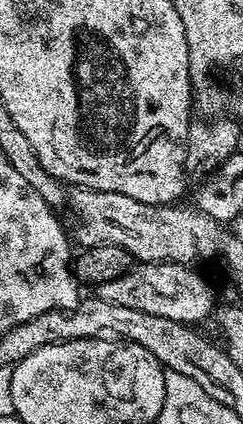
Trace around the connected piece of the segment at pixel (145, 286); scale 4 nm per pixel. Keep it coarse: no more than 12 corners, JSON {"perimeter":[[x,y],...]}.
{"perimeter":[[175,262],[132,264],[95,295],[183,324],[214,312],[214,286]]}

